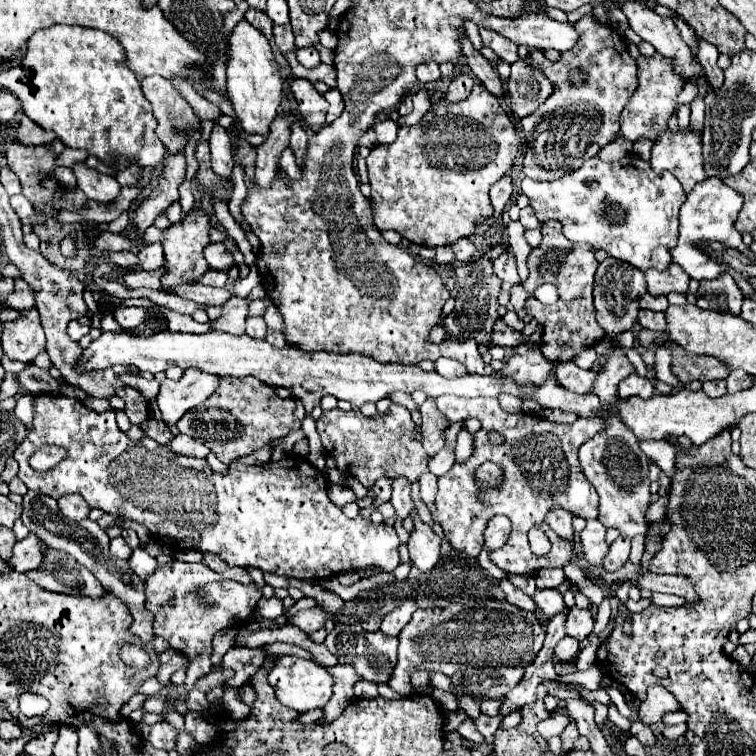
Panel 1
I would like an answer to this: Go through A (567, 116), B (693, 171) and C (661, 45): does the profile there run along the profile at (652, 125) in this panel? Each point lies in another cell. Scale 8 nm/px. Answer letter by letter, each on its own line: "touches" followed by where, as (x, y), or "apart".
A: touches (629, 97)
B: touches (659, 134)
C: touches (671, 64)

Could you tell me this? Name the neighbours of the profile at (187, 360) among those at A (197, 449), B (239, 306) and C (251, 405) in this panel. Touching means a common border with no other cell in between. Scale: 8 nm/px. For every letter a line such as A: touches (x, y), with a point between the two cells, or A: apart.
A: apart
B: touches (228, 332)
C: touches (250, 375)

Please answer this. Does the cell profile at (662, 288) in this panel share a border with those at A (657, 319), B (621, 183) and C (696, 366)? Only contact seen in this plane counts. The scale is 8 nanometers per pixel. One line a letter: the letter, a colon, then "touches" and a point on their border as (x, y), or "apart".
A: apart
B: touches (657, 269)
C: apart

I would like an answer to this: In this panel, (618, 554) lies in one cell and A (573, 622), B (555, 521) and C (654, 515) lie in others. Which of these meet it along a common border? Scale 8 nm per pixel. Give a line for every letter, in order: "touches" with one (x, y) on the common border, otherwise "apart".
A: apart
B: apart
C: apart

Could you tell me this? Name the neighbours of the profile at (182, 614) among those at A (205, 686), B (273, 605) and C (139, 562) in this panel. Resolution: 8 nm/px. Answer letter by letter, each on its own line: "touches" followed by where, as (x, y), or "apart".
A: touches (200, 677)
B: touches (256, 605)
C: touches (153, 573)

